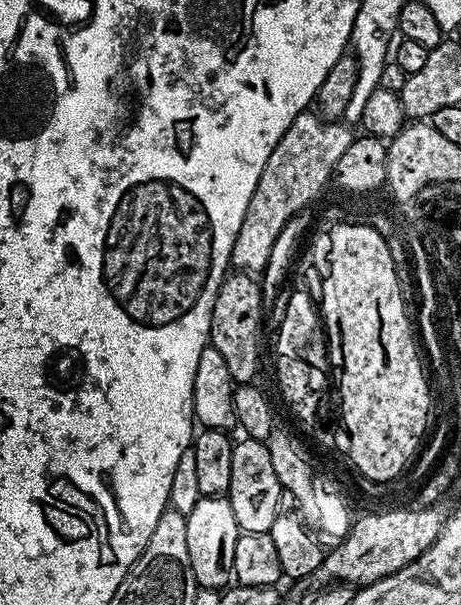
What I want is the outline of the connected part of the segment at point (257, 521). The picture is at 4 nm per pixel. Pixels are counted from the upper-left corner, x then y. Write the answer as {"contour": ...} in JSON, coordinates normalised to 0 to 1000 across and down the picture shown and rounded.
{"contour":[[[525,721],[521,727],[501,745],[501,805],[492,817],[501,845],[510,845],[510,864],[523,881],[581,881],[588,864],[597,864],[601,850],[614,841],[605,785],[597,785],[588,745],[577,731],[536,721]]]}

